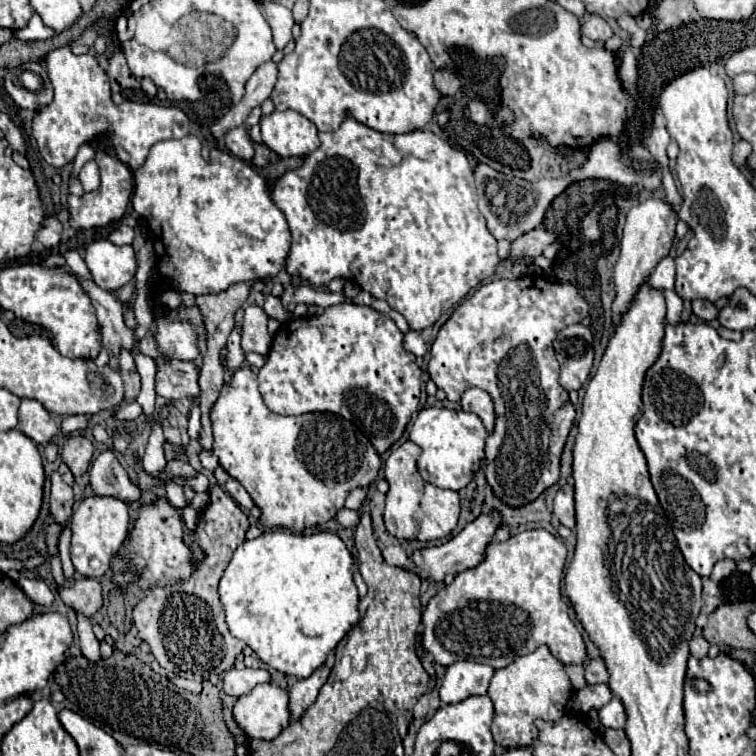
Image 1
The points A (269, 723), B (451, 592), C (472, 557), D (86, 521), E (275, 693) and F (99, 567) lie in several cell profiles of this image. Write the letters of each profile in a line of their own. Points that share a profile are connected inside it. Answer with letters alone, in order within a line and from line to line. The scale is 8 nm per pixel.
A E
B
C
D F

